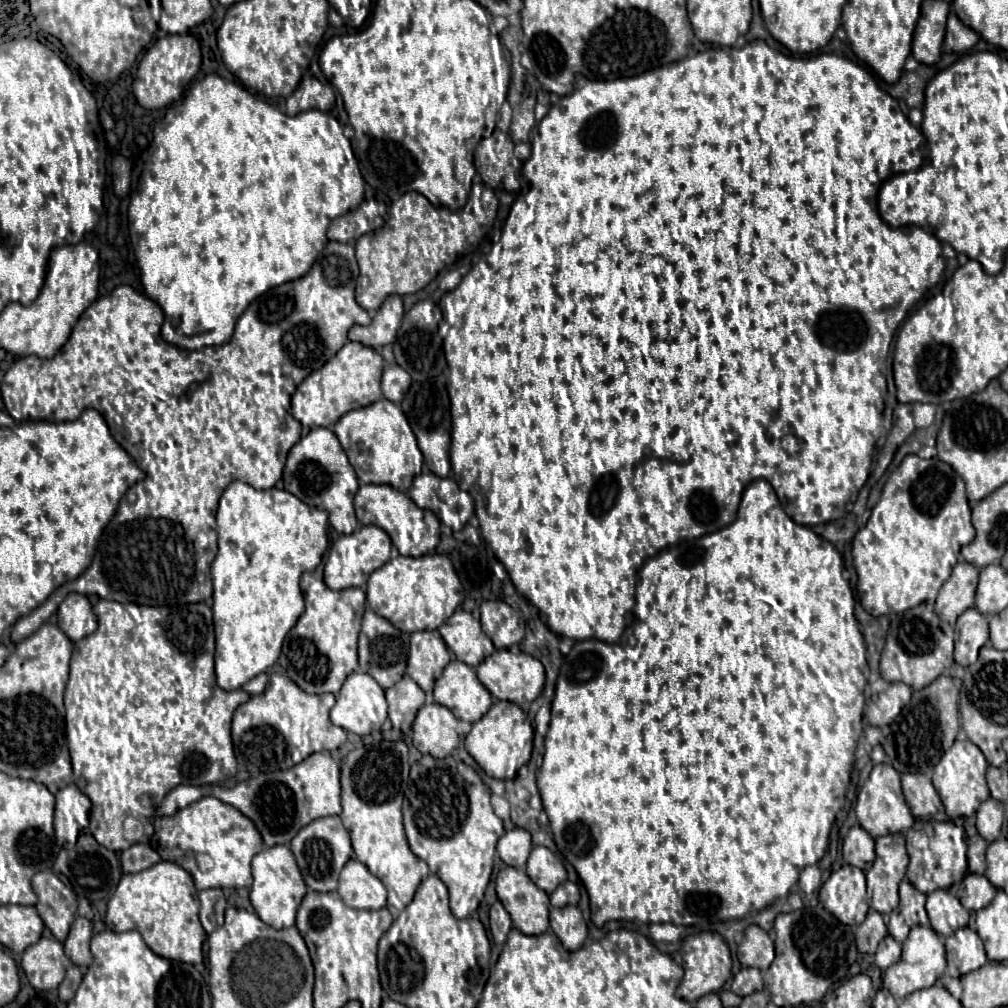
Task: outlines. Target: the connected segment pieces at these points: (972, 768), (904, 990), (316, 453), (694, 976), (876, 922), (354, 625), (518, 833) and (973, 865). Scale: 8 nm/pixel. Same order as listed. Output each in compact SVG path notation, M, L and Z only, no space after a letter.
M955 740L955 744L943 754L939 764L933 768L933 784L945 804L945 812L949 818L973 816L979 804L989 798L985 770L987 770L987 760L983 752L969 740Z
M915 926L915 928L911 928L907 940L903 942L901 960L885 970L883 986L895 998L905 998L905 996L913 994L915 990L933 986L935 980L941 978L941 974L945 972L945 966L947 966L945 964L945 946L941 942L941 938L937 936L937 932L933 928L927 928L927 926Z
M313 428L305 438L301 438L291 448L283 470L283 482L285 490L295 494L299 500L303 500L309 506L325 510L329 514L331 526L339 534L351 534L359 526L353 510L353 496L359 488L359 482L333 430Z
M699 932L695 936L687 936L681 946L683 956L683 980L679 982L677 996L693 1004L701 996L709 992L717 992L731 978L731 952L719 932Z
M869 910L865 922L857 928L857 948L863 954L875 954L877 944L887 936L887 926L883 922L883 916L875 910Z
M311 572L301 576L301 590L305 594L305 612L289 630L279 664L301 690L309 694L337 694L343 680L359 668L357 636L365 612L365 592L361 588L345 588L335 592Z
M513 828L505 832L497 842L497 854L501 856L501 860L513 868L519 868L521 872L525 870L531 848L531 834L523 828Z
M975 834L969 838L969 848L967 848L967 862L969 862L969 872L975 874L983 874L987 868L987 860L985 860L985 852L987 852L987 842L983 840L983 836Z

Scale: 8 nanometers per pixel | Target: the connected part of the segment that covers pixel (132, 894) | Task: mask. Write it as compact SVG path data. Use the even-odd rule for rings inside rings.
M157 862L143 872L125 874L107 904L105 924L113 932L137 930L147 946L163 958L189 964L203 962L203 940L207 934L199 922L199 898L191 874L179 864Z

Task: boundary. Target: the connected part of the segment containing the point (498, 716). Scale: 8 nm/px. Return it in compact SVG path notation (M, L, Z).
M497 700L491 710L473 724L473 730L465 738L465 748L487 776L505 780L509 774L515 774L523 764L529 762L533 748L533 726L517 704Z

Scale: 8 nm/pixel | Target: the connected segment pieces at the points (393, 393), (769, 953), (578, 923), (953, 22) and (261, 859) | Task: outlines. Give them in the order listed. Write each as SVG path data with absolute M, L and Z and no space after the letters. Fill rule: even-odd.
M397 364L389 366L383 370L383 380L381 380L381 388L383 388L383 396L395 404L399 404L405 396L405 392L411 386L411 376L399 368Z
M749 926L737 948L739 962L743 966L755 966L759 970L767 970L773 962L773 956L775 956L775 950L769 934L759 926Z
M577 906L551 908L549 920L551 920L551 930L557 934L563 948L573 952L573 950L579 950L585 944L587 924L585 924L583 914Z
M955 14L947 20L947 34L945 34L945 52L965 52L973 48L979 42L979 34L971 28L967 28Z
M285 844L263 848L253 858L253 886L251 886L251 904L259 918L273 928L291 928L295 924L295 912L307 892L307 884L303 884L303 876L299 866L295 864L295 856L291 856L291 848Z

